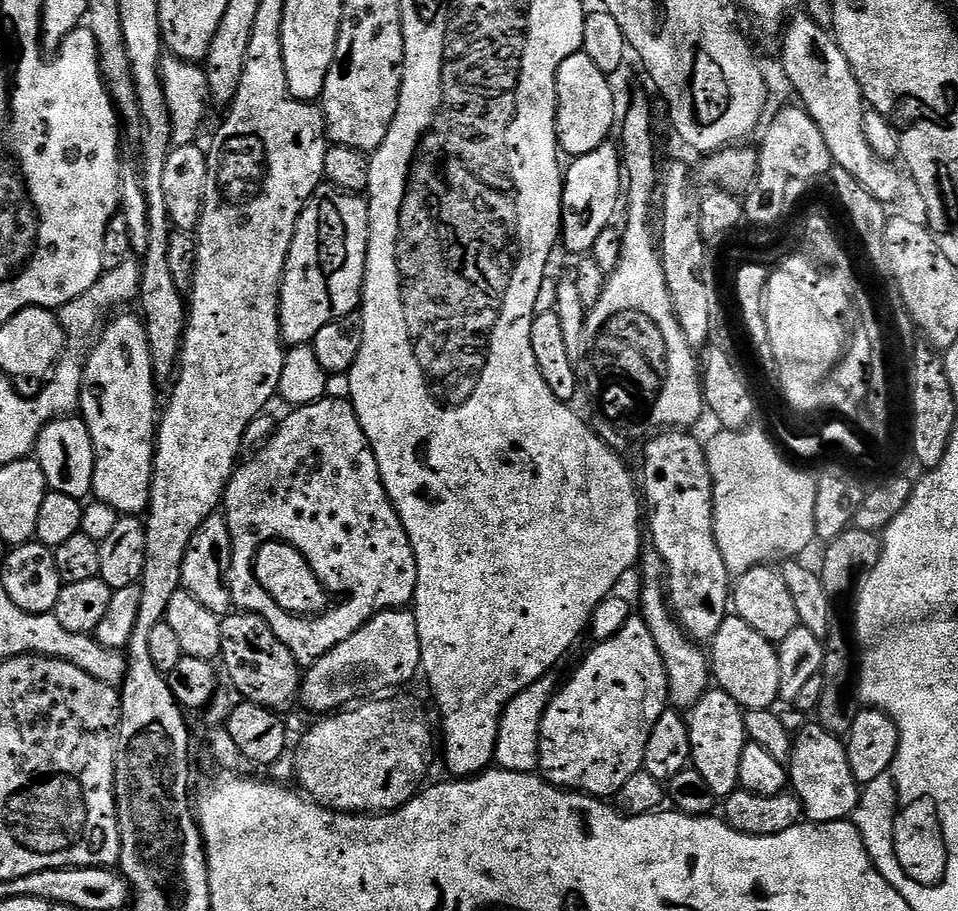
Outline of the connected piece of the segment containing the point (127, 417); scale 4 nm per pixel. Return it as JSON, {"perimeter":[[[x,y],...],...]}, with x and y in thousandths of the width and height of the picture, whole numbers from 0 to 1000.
{"perimeter":[[[125,347],[113,361],[108,361],[109,370],[100,378],[100,383],[96,386],[92,400],[88,404],[88,425],[86,427],[86,459],[92,465],[92,471],[96,477],[96,484],[100,491],[100,515],[98,516],[98,529],[96,530],[96,544],[105,553],[113,553],[121,559],[122,563],[130,566],[146,566],[153,563],[154,552],[159,546],[159,516],[163,504],[163,475],[165,473],[165,448],[163,452],[163,407],[159,401],[159,384],[154,374],[154,363],[150,360],[149,350],[142,347]]]}

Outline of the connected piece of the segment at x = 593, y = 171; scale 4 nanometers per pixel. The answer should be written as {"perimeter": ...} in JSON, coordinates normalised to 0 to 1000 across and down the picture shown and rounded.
{"perimeter":[[[632,156],[616,169],[600,172],[588,190],[589,207],[585,218],[587,272],[600,279],[617,278],[624,257],[640,245],[639,236],[649,224],[649,167],[642,157]]]}

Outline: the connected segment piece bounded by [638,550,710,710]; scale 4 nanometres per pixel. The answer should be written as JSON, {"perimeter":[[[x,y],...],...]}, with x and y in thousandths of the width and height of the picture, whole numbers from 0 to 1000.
{"perimeter":[[[676,604],[669,609],[666,616],[666,628],[672,631],[672,647],[668,650],[667,675],[678,689],[683,709],[691,720],[691,731],[694,732],[697,745],[697,767],[700,776],[706,779],[720,779],[733,766],[733,762],[741,754],[741,724],[730,706],[714,695],[695,658],[695,629],[693,618],[688,608]]]}

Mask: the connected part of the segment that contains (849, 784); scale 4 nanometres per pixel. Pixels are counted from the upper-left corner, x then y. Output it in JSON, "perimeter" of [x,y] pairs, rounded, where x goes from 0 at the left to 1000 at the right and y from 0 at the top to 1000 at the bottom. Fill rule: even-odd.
{"perimeter":[[[843,793],[830,805],[827,832],[820,840],[825,865],[838,887],[838,895],[850,905],[885,900],[898,883],[900,862],[887,845],[885,822],[876,808],[866,806],[855,794]]]}

